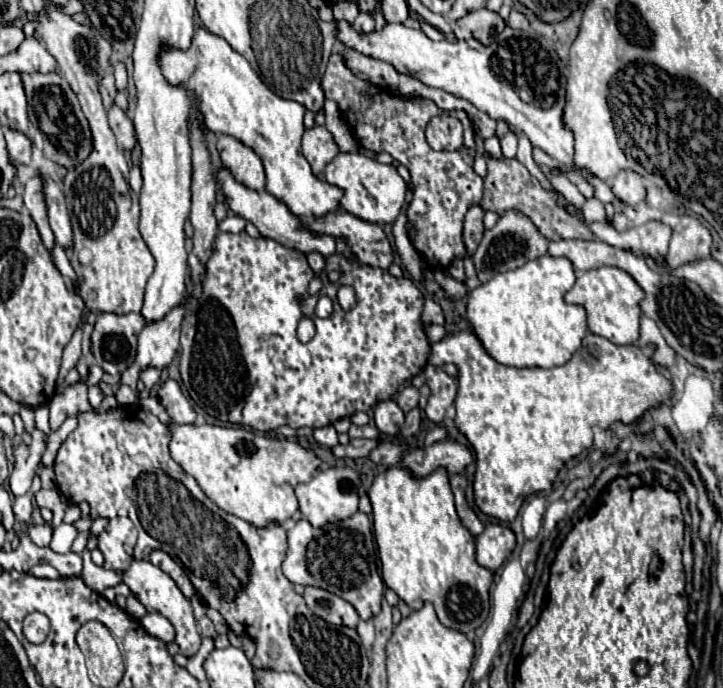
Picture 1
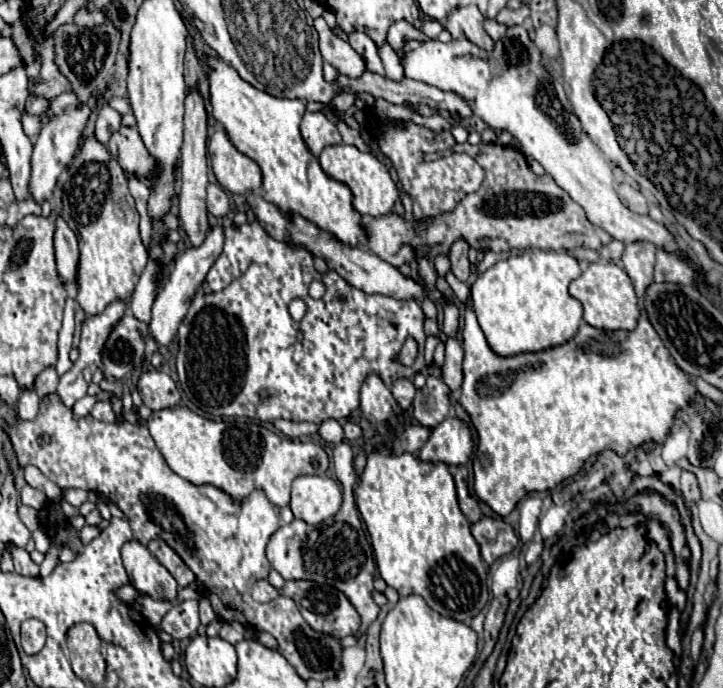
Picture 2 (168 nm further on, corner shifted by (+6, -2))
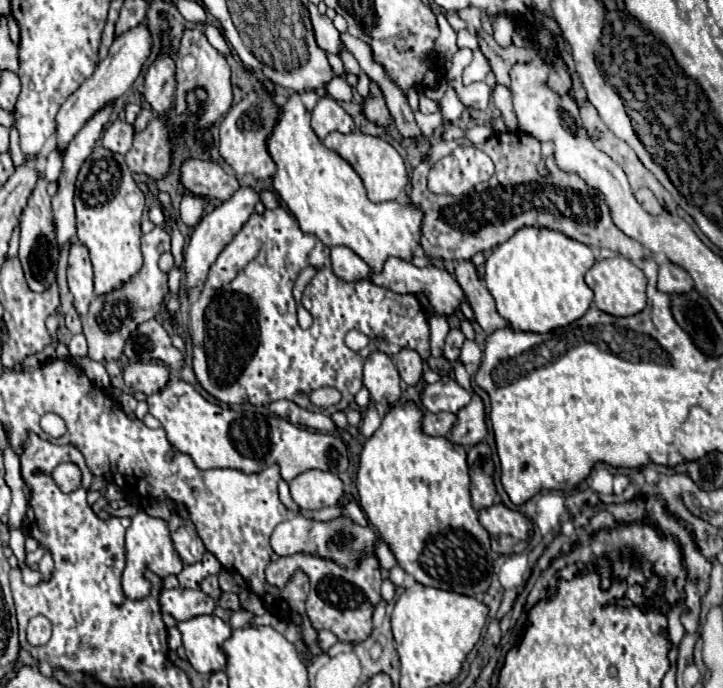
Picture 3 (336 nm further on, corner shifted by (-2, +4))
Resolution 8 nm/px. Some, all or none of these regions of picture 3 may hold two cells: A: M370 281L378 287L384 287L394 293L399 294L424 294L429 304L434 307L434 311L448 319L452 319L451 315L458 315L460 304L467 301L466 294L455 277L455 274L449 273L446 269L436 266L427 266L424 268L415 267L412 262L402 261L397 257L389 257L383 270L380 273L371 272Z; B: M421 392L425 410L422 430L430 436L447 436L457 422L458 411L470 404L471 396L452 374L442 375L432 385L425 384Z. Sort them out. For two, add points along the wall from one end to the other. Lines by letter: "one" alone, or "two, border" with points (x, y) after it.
A: one
B: two, border (425, 412), (446, 411), (456, 414)

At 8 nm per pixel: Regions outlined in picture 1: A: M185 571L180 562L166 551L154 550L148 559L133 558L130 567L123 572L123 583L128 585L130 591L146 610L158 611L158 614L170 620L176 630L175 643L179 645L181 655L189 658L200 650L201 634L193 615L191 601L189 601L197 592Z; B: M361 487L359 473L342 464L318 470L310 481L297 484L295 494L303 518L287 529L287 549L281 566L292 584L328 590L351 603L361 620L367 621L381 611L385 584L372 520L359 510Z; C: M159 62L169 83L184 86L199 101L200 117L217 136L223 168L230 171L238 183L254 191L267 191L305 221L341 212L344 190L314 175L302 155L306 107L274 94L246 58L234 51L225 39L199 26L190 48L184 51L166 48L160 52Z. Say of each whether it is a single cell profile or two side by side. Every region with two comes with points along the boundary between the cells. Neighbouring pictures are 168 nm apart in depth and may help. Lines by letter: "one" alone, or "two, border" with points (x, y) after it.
A: two, border (148, 559), (156, 566), (159, 566), (188, 599)
B: two, border (359, 510), (346, 518), (321, 526), (314, 526), (303, 518)
C: two, border (217, 136), (220, 133), (229, 134), (249, 146), (257, 154), (264, 170), (265, 189)

